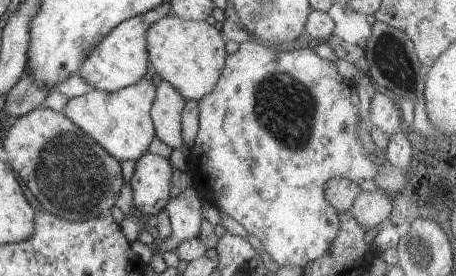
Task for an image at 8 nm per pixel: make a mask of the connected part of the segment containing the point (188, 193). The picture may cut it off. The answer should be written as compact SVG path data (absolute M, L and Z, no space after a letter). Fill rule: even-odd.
M192 186L174 192L168 200L168 204L163 208L170 219L172 233L168 239L155 240L154 244L158 245L156 252L170 252L186 240L198 238L200 235L200 225L202 224L202 206L204 202Z

